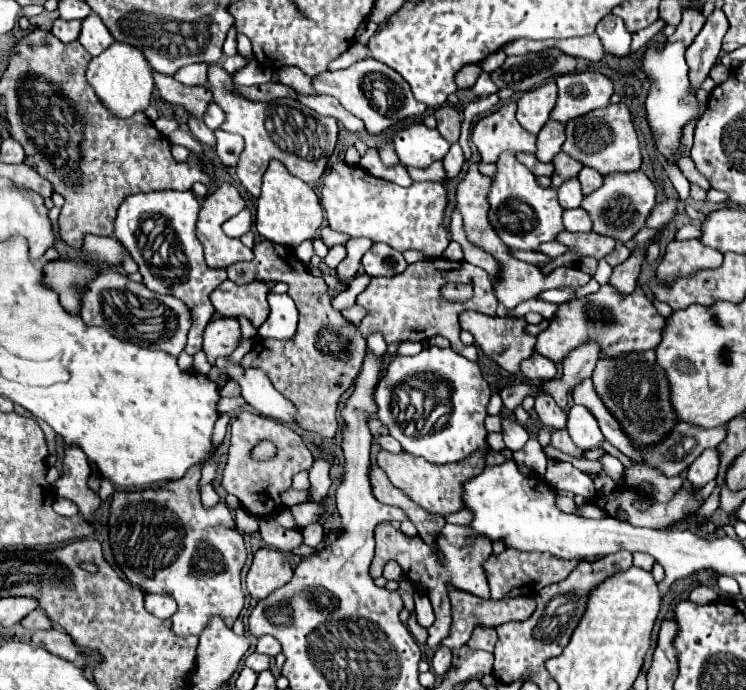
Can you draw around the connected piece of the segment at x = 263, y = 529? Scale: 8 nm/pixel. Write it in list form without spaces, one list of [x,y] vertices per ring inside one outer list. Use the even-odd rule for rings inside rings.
[[[258,518],[258,526],[260,526],[260,536],[262,540],[274,548],[280,550],[284,554],[292,554],[298,546],[302,546],[302,532],[300,528],[282,528],[278,522],[274,522],[272,518]]]

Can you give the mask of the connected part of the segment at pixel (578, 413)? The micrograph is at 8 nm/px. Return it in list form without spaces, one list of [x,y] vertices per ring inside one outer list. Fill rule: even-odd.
[[[574,404],[568,410],[568,434],[582,450],[592,450],[604,442],[596,418],[582,404]]]

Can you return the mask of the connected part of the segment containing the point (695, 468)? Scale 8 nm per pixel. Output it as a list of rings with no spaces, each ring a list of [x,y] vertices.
[[[716,448],[704,450],[702,456],[698,460],[694,460],[692,466],[686,472],[686,478],[688,478],[690,486],[702,488],[708,482],[712,482],[716,478],[716,474],[718,474],[718,464],[720,464],[720,460],[718,460]]]

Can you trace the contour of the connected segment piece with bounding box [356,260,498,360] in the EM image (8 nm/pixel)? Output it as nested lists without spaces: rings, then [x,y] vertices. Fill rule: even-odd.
[[[416,262],[408,264],[408,268],[392,278],[370,278],[370,284],[362,294],[358,294],[356,304],[360,304],[366,310],[366,318],[360,322],[358,330],[364,338],[368,338],[374,332],[380,332],[386,340],[386,344],[396,342],[426,342],[432,336],[444,336],[450,340],[452,350],[462,354],[468,360],[476,360],[478,350],[476,346],[466,346],[460,342],[460,326],[458,326],[458,314],[464,310],[478,310],[484,314],[496,314],[498,300],[492,294],[492,282],[490,276],[468,262],[452,264],[448,262],[446,270],[438,270],[440,266],[430,262]],[[446,282],[474,282],[474,298],[464,304],[446,304],[440,300],[440,286]]]

